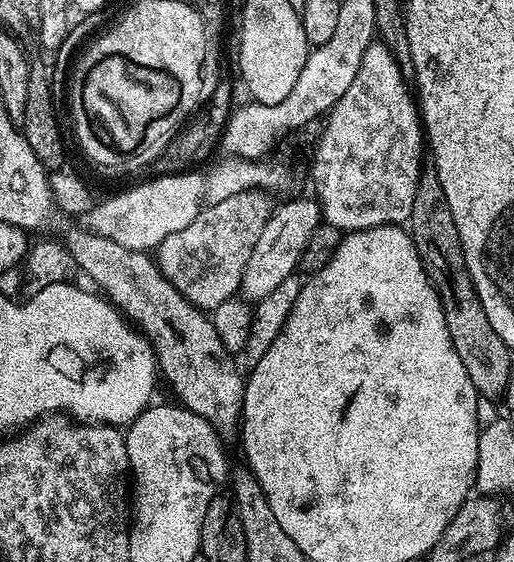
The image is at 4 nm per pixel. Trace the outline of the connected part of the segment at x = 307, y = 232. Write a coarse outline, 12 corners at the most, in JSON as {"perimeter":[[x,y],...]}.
{"perimeter":[[316,200],[272,210],[240,294],[258,303],[300,266],[323,224]]}

